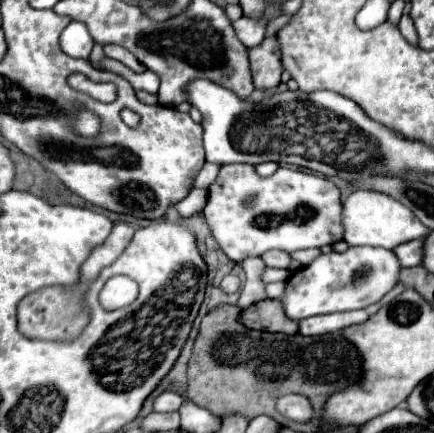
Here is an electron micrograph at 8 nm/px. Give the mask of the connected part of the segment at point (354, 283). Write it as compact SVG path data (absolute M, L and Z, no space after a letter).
M358 246L348 248L342 254L320 254L312 264L292 272L292 276L286 280L286 290L280 302L284 306L284 314L290 320L302 320L316 314L360 310L380 302L396 286L398 274L398 258L384 248Z

